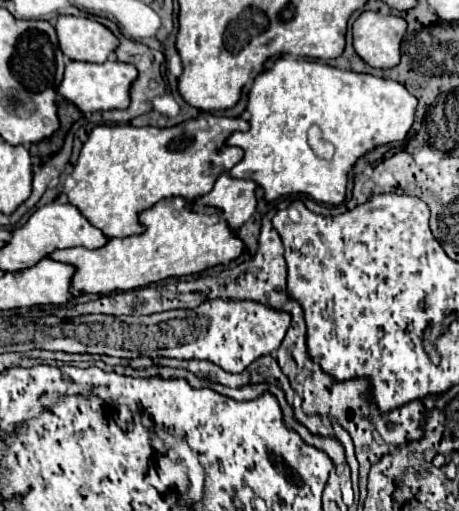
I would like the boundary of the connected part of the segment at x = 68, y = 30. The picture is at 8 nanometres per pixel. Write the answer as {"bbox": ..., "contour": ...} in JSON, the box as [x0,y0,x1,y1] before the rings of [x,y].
{"bbox":[56,16,120,64],"contour":[[[58,16],[56,32],[60,48],[70,60],[100,64],[120,44],[112,30],[86,16]]]}

